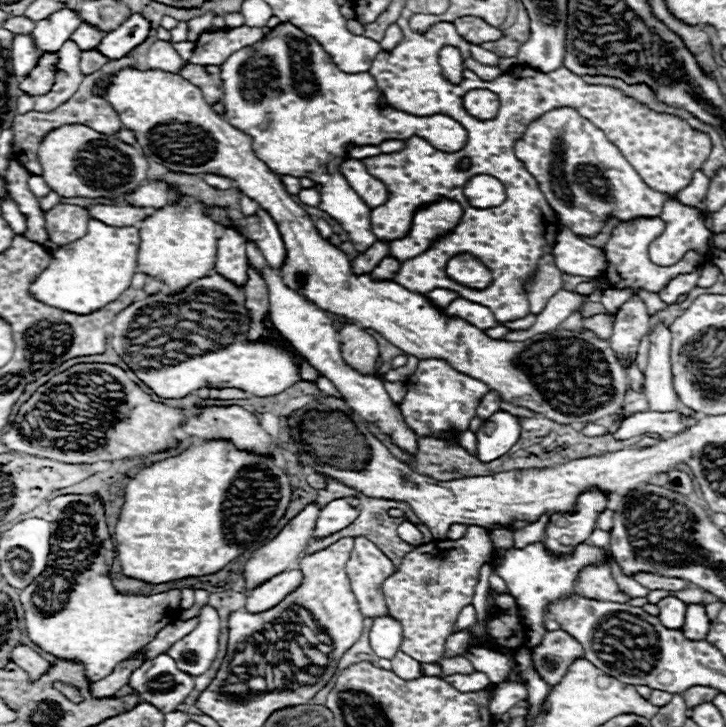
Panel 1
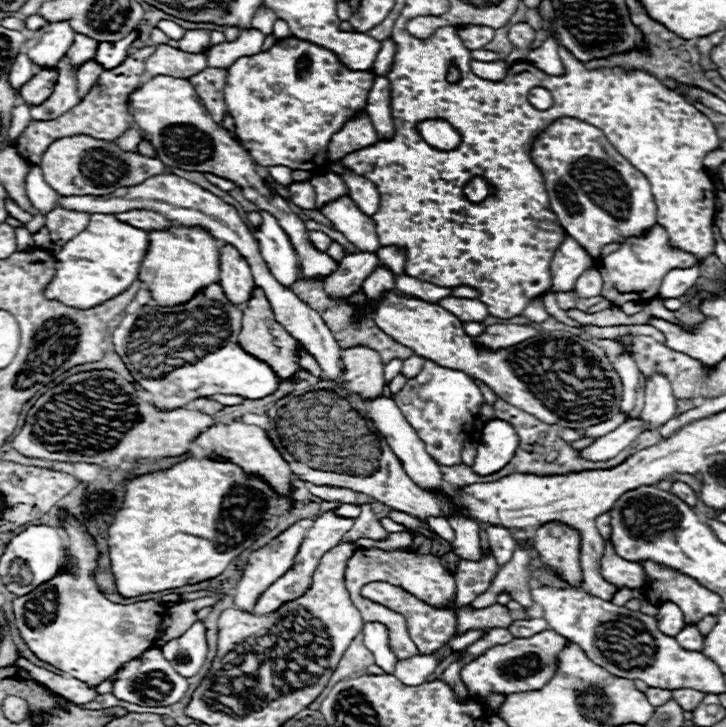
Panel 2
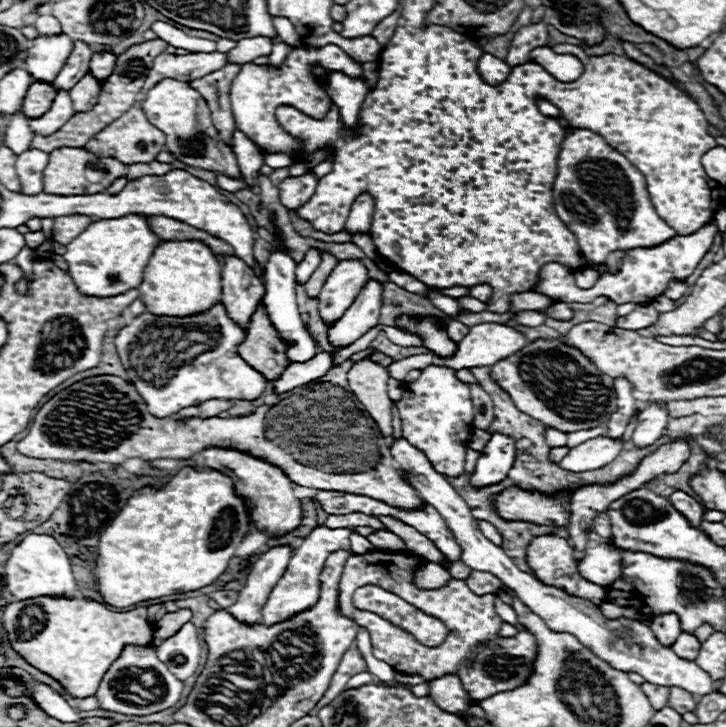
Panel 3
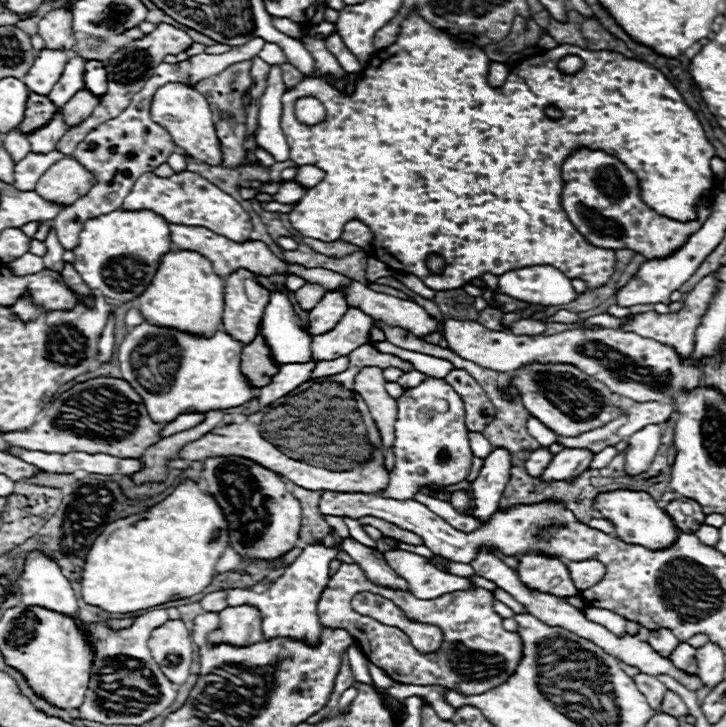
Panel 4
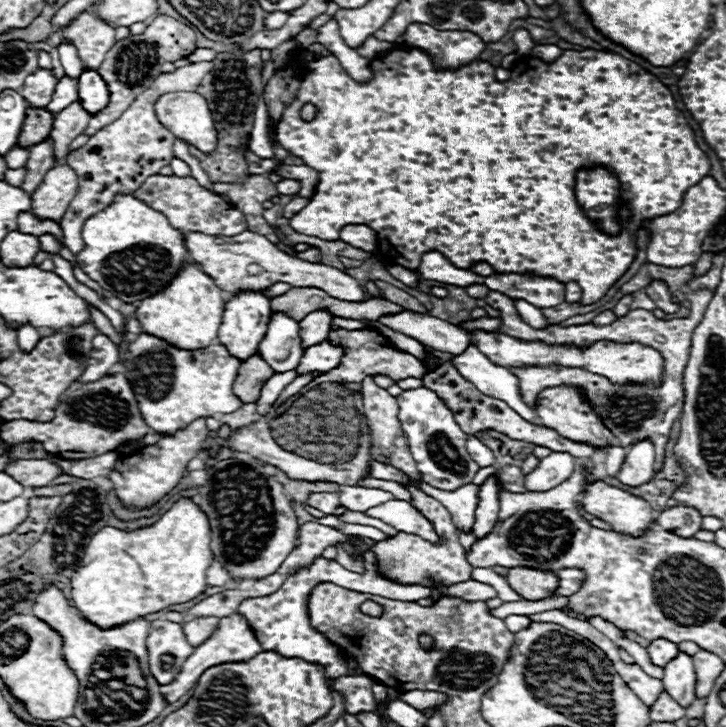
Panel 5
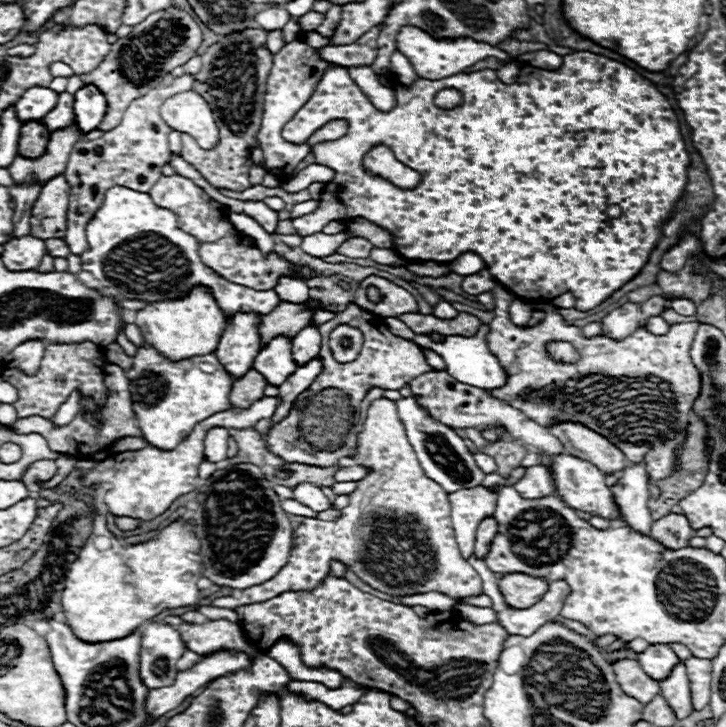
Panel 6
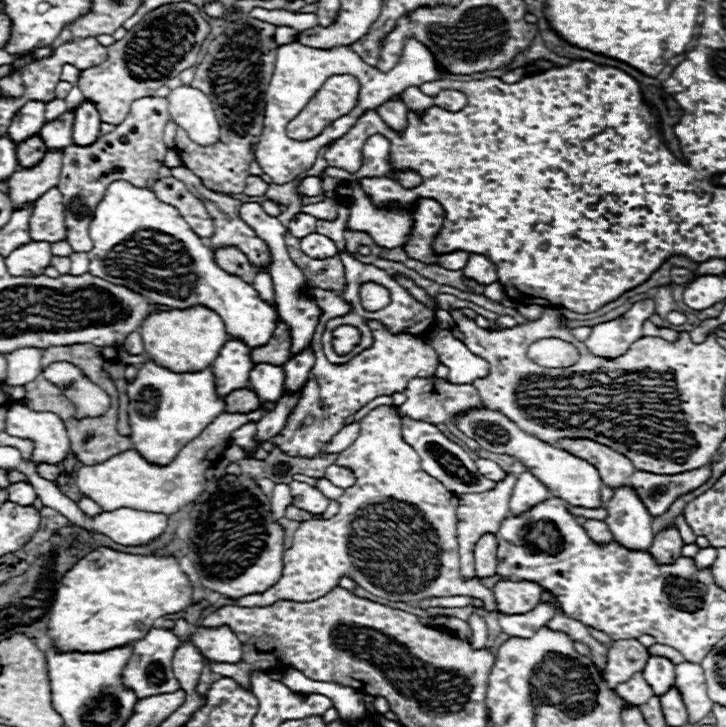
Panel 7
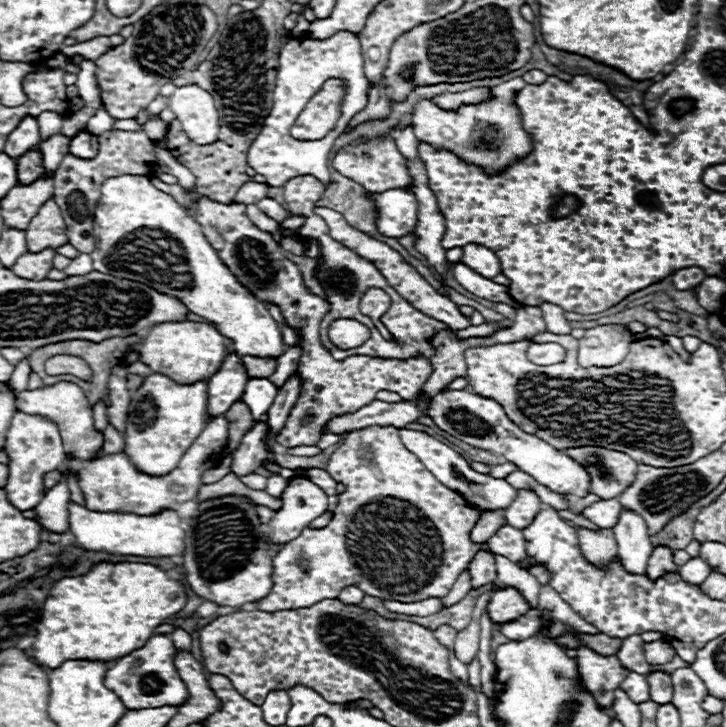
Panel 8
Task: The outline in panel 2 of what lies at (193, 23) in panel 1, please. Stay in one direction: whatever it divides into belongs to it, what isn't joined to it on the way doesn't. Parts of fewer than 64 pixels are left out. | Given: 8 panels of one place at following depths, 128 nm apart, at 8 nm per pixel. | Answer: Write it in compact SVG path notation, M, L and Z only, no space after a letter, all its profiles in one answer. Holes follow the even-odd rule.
M186 30L184 38L178 42L178 50L198 54L210 46L210 36L206 30Z

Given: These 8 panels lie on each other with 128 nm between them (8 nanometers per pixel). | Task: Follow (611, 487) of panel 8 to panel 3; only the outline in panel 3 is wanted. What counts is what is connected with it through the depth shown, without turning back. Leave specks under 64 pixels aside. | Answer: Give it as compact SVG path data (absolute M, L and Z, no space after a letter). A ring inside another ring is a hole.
M536 340L528 346L524 346L516 354L494 364L492 376L498 380L500 388L506 388L506 392L510 392L510 396L520 412L524 412L560 432L578 432L578 430L602 426L616 412L614 380L610 380L610 376L602 376L594 368L594 364L590 364L590 360L584 360L584 356L576 348L566 348L560 340Z

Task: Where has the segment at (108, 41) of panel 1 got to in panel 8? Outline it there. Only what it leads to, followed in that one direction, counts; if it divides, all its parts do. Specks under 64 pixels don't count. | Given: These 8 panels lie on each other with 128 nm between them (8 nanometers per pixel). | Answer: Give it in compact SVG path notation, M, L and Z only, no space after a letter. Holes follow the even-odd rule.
M78 132L70 142L70 154L78 158L94 158L98 152L98 138L86 132Z

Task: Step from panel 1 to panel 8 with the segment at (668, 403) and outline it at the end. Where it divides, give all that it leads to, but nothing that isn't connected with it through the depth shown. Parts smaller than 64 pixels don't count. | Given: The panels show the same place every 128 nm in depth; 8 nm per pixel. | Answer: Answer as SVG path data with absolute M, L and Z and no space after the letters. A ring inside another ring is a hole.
M622 510L620 520L614 526L614 538L618 540L618 556L624 570L630 574L644 574L652 554L652 544L644 520L634 512Z

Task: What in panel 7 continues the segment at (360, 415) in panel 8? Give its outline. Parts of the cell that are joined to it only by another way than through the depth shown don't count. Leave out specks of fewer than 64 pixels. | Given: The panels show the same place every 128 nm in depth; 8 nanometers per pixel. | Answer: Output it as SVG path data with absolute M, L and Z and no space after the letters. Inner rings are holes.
M438 378L430 380L410 380L410 386L406 388L406 402L402 406L394 406L398 416L410 416L412 420L426 420L430 424L442 424L450 422L450 416L454 412L462 412L462 408L472 408L472 406L484 406L476 388L470 384L450 384Z

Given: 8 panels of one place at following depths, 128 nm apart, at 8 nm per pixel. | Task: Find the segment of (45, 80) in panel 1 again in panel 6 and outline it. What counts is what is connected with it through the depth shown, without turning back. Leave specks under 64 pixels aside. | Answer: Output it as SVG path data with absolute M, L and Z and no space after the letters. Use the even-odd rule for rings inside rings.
M40 122L24 124L22 130L20 130L18 154L24 156L24 158L38 158L40 156L40 146L42 146L42 152L46 152L48 138L50 138L50 134L46 132L46 128L42 128Z

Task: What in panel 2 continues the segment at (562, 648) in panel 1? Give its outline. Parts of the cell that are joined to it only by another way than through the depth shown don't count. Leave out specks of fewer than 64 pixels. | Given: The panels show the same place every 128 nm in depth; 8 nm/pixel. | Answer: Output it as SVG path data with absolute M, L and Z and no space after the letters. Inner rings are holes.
M544 630L530 638L514 640L504 646L494 646L494 648L486 650L478 660L474 660L462 668L462 672L460 672L462 682L468 686L470 692L480 694L480 696L472 696L478 702L484 702L484 698L488 698L488 694L492 694L492 692L512 694L512 692L538 690L554 676L556 656L564 648L564 644L566 644L566 640L562 636L558 636L552 630Z

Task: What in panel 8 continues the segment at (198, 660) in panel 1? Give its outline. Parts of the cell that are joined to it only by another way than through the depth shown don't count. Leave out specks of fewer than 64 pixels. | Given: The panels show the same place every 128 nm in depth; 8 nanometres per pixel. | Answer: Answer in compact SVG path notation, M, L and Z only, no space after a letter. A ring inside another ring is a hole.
M154 634L142 648L116 660L104 676L104 686L110 688L128 710L182 706L188 700L188 688L174 666L176 648L168 634Z

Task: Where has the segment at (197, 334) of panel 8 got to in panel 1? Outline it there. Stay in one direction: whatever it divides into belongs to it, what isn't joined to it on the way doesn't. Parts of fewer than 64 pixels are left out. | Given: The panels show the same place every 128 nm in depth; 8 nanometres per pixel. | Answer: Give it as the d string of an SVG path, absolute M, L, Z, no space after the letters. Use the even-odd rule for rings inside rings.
M182 198L180 204L156 210L154 216L148 216L138 226L142 236L142 246L138 252L138 272L162 280L170 294L184 290L192 280L208 276L214 270L220 226L204 216L202 208L202 202Z

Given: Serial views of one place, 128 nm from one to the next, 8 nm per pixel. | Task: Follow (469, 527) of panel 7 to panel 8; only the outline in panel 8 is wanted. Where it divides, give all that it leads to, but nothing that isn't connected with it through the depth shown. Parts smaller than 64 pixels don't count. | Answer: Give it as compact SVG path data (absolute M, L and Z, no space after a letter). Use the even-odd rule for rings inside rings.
M482 510L482 518L478 520L478 524L472 530L472 540L474 542L486 542L504 522L504 510ZM466 570L466 572L462 572L462 576L458 576L458 580L454 582L454 588L450 590L450 594L442 598L444 608L454 606L454 604L460 602L468 592L470 592L470 574L468 574L468 570Z

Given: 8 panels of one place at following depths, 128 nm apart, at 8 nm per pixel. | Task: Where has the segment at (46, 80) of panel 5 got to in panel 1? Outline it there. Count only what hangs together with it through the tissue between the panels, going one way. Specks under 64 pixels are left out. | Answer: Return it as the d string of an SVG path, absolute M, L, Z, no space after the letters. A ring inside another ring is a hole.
M64 8L54 12L54 16L48 16L42 22L36 22L36 28L32 32L34 44L42 52L58 52L66 40L70 40L74 28L80 26L78 16Z

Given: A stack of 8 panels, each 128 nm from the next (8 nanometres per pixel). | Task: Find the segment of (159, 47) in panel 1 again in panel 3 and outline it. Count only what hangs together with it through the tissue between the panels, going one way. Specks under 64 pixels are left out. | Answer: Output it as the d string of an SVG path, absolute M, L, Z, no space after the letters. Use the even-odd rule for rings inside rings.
M196 52L196 54L186 54L186 56L174 56L174 54L162 54L154 60L142 94L146 94L154 84L158 84L164 78L174 78L174 80L198 80L214 70L224 68L228 62L228 56L222 52Z

